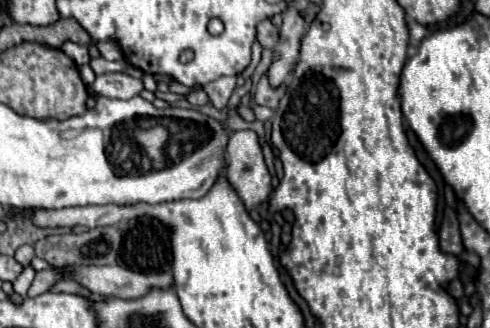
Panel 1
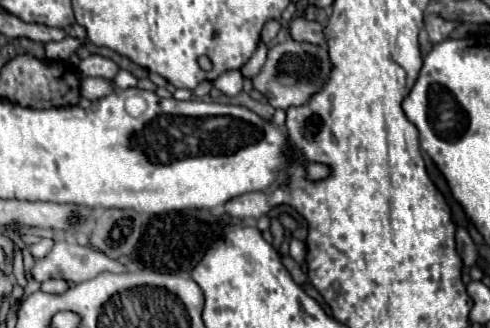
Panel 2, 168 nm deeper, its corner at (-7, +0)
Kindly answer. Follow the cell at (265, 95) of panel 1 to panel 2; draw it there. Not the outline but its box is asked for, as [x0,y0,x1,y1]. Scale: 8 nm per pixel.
[251,39,331,111]

